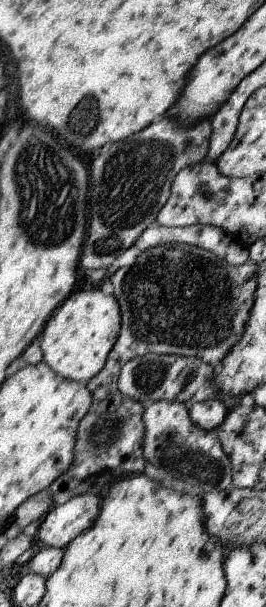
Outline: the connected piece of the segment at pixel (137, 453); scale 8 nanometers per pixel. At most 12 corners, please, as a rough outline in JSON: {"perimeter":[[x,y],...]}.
{"perimeter":[[110,352],[53,506],[146,472],[147,404]]}

